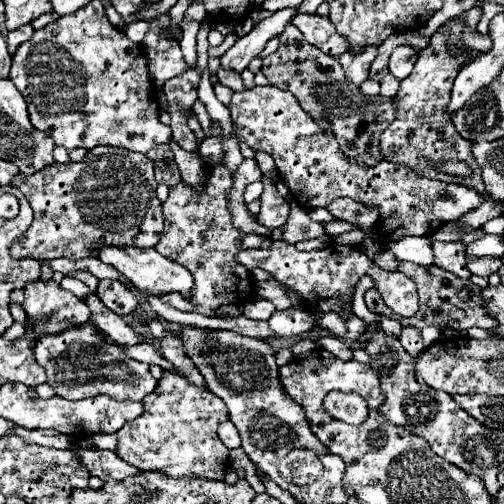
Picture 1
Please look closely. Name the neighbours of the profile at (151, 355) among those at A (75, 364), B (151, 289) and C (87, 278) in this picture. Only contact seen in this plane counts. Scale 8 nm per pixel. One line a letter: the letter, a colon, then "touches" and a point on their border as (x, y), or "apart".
A: touches (134, 358)
B: apart
C: apart

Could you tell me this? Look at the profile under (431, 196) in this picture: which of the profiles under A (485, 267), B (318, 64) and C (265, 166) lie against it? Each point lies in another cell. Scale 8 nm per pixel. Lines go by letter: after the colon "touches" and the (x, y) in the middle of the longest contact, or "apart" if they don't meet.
A: apart
B: touches (323, 128)
C: touches (272, 159)

